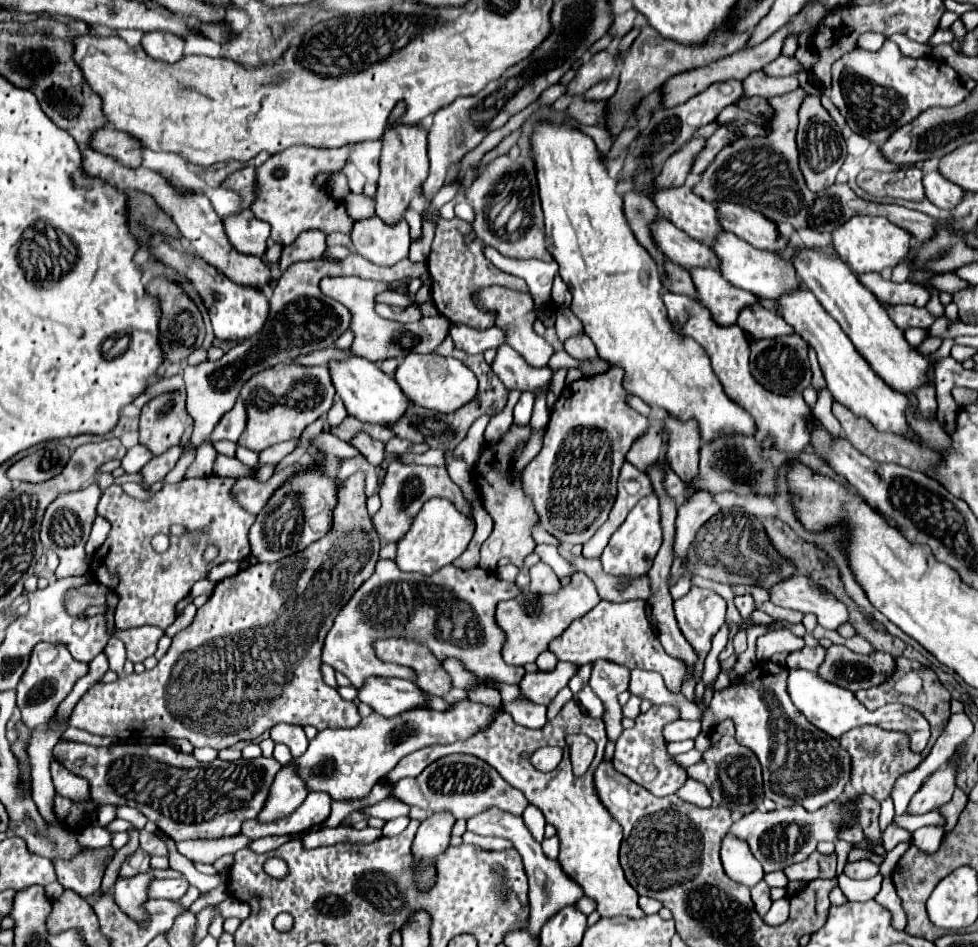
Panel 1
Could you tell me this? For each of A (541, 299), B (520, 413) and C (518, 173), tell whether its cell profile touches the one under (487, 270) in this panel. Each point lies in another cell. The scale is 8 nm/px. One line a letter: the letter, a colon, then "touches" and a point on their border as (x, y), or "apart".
A: touches (503, 270)
B: apart
C: touches (481, 240)

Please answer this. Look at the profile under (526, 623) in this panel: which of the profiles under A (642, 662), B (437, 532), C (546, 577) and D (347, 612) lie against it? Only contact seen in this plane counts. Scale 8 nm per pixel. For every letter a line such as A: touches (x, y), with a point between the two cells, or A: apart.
A: touches (571, 622)
B: apart
C: touches (544, 594)
D: touches (502, 631)

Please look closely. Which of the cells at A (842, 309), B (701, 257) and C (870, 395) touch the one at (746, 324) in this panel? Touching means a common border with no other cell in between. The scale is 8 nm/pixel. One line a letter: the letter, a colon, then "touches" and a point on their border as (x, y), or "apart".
A: apart
B: apart
C: touches (787, 323)

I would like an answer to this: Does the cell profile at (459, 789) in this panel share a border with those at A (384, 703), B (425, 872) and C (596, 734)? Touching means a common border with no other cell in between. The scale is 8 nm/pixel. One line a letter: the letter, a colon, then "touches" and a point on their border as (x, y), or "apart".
A: apart
B: touches (444, 811)
C: touches (475, 757)

